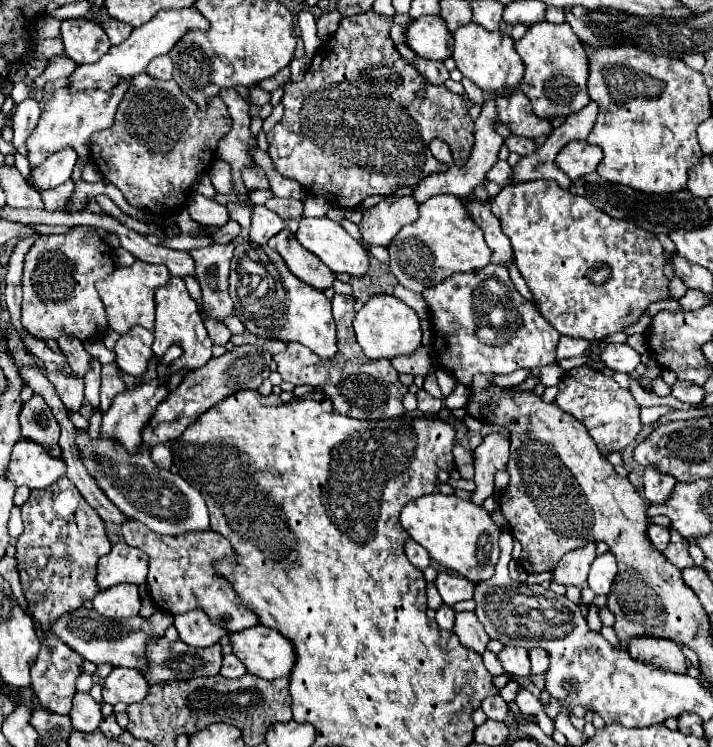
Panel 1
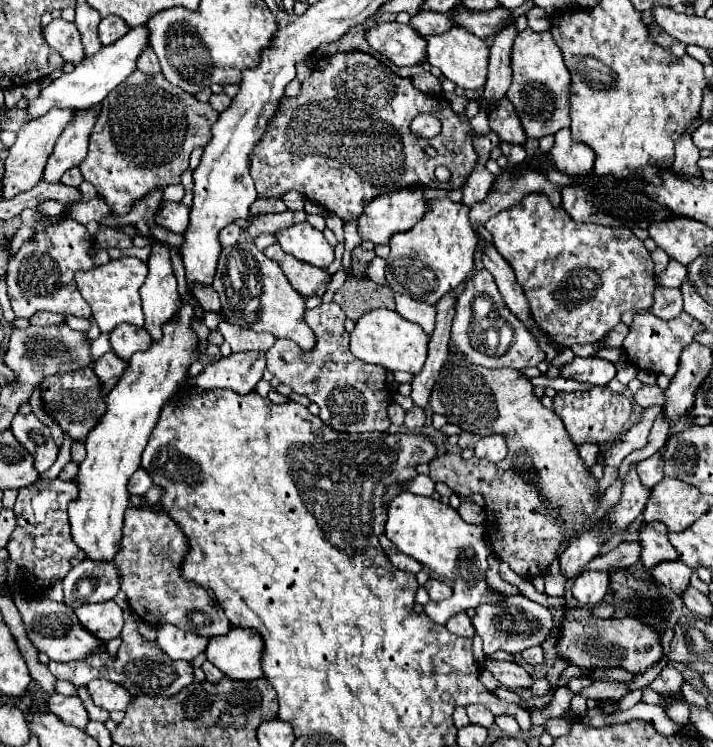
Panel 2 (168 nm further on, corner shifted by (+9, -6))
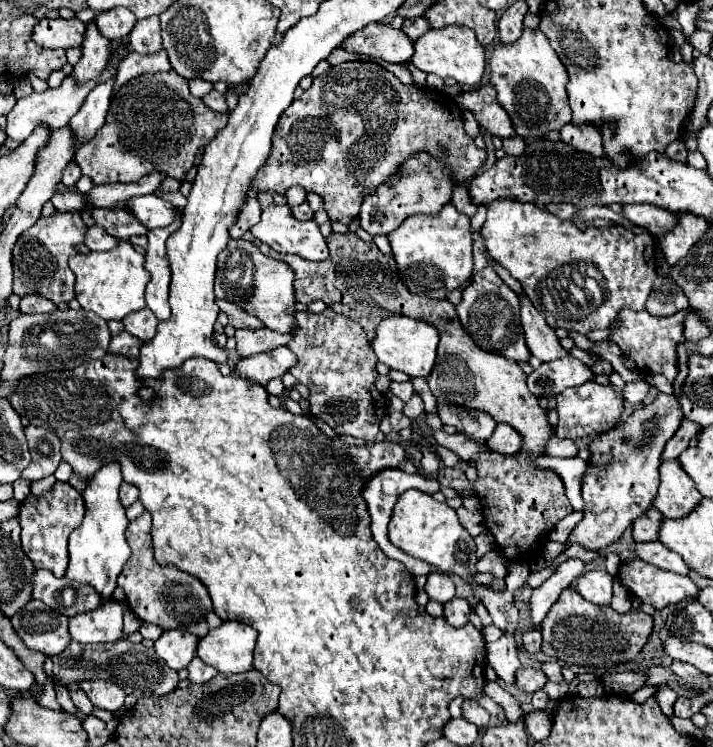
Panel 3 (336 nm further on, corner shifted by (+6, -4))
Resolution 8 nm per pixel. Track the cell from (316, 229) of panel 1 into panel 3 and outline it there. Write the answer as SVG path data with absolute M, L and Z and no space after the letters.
M276 205L276 207L262 209L262 219L250 229L250 233L258 241L270 245L278 253L292 253L292 255L304 257L308 261L328 259L328 245L326 245L326 239L320 233L316 221L298 221L298 219L294 219L288 205Z

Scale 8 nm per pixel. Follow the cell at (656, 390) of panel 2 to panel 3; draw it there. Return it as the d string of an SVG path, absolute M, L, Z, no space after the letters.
M644 379L628 381L626 387L622 389L622 397L632 405L640 405L644 401L644 397L648 395L648 389L650 389L650 385Z

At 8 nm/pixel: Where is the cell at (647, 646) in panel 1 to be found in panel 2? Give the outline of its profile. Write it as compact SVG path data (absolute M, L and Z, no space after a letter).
M581 607L565 611L559 639L559 657L565 657L571 665L579 665L583 669L621 667L633 675L639 675L663 659L663 647L659 643L659 635L655 635L655 631L643 625L639 619L595 619L589 609Z

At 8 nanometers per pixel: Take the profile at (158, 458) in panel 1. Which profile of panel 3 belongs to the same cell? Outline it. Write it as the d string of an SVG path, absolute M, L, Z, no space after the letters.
M122 483L120 485L120 501L122 501L122 505L124 507L130 507L136 499L138 499L138 489L136 487L132 487L130 483Z

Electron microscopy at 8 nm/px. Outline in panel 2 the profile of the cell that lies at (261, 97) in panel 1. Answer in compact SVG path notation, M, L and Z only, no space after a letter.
M221 93L221 95L211 95L211 99L209 99L209 103L211 103L211 107L215 109L215 111L225 111L227 107L231 107L231 103L233 103L233 99L229 97L229 95L225 95L225 93Z

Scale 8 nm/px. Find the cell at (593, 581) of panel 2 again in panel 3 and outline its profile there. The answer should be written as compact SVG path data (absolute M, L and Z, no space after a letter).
M586 571L578 577L576 591L594 605L610 605L614 577L608 571Z

